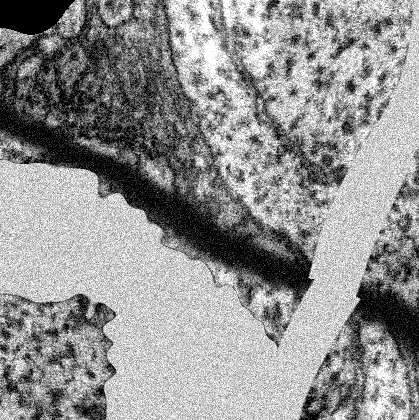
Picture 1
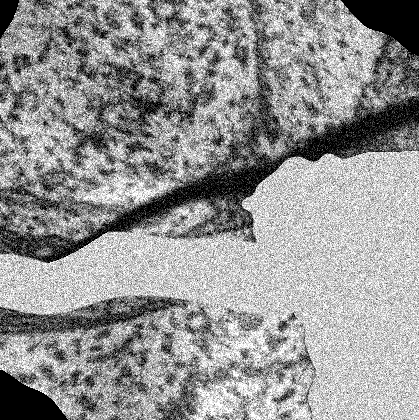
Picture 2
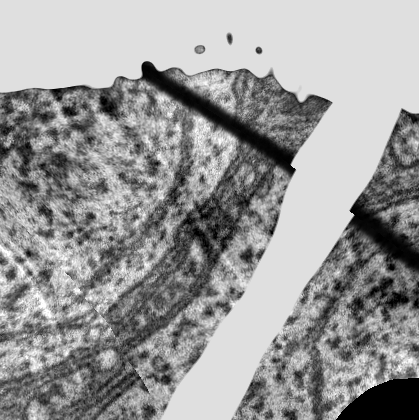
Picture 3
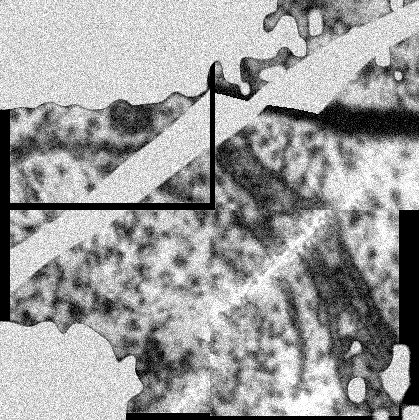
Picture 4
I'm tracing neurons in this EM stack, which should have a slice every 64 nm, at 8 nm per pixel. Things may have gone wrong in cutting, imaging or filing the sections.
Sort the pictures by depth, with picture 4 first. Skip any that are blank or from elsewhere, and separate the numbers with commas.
4, 1, 3, 2

